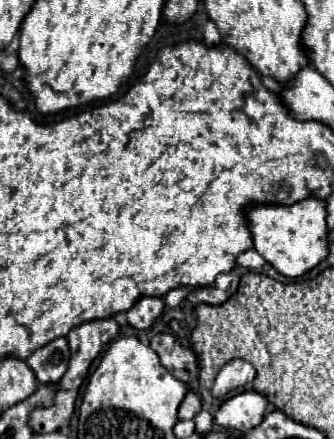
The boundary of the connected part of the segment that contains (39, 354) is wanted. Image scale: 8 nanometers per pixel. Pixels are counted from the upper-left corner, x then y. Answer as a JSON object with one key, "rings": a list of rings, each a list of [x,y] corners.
{"rings":[[[66,338],[52,340],[50,344],[38,348],[26,360],[26,364],[36,372],[36,378],[40,384],[58,382],[68,370],[68,362],[70,362],[70,348]]]}

